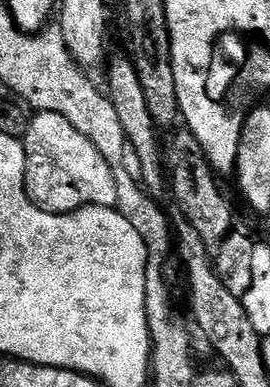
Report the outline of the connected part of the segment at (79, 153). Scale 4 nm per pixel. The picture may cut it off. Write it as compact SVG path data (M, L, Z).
M55 112L34 113L23 139L25 144L25 190L42 210L69 214L84 206L117 205L116 178L112 168L68 119Z

